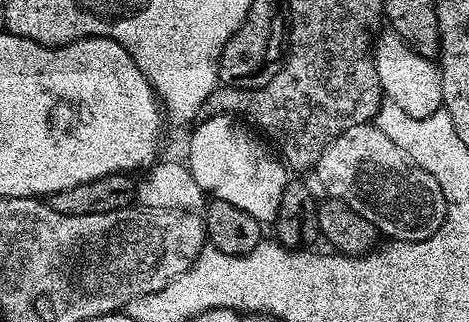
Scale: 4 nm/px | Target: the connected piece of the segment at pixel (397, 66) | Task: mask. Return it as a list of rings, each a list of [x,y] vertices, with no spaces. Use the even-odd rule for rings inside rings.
[[[384,31],[383,36],[380,34],[374,40],[373,54],[377,77],[381,81],[386,102],[395,103],[402,111],[409,113],[409,117],[418,119],[440,111],[443,106],[443,94],[438,66],[432,60],[421,57],[421,53],[412,49],[396,31]]]

